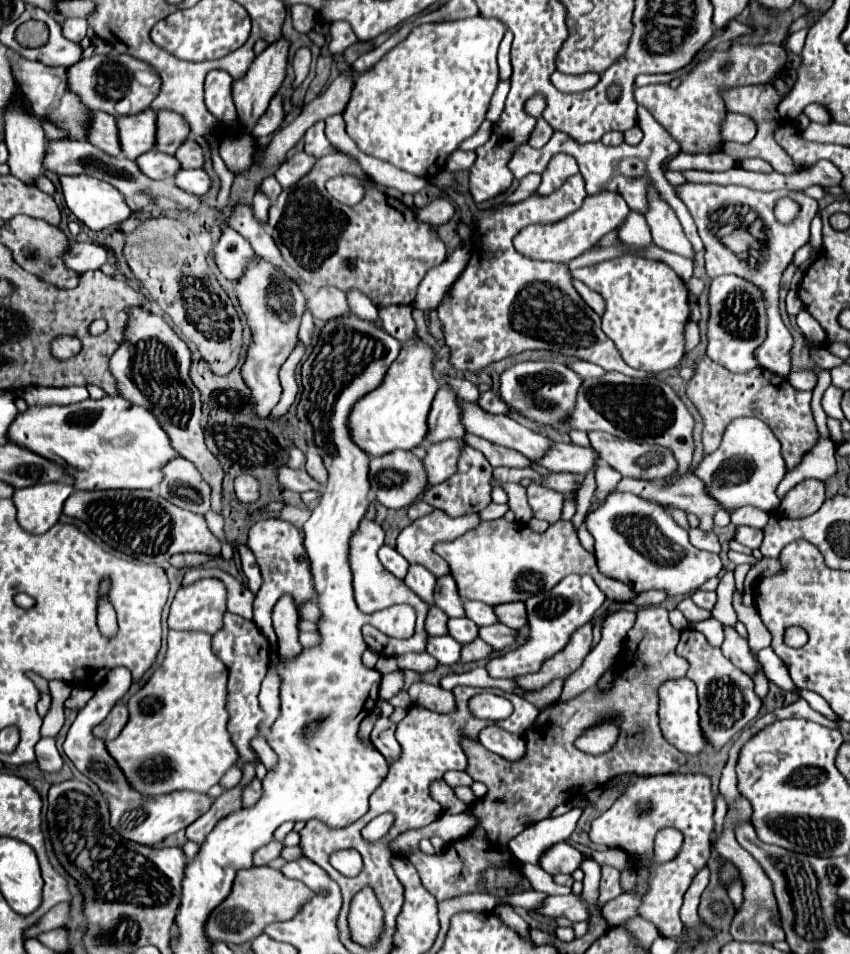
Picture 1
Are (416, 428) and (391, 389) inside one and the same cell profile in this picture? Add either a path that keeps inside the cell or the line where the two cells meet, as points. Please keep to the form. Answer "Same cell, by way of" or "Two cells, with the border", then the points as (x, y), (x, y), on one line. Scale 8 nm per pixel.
Same cell, by way of (403, 410)

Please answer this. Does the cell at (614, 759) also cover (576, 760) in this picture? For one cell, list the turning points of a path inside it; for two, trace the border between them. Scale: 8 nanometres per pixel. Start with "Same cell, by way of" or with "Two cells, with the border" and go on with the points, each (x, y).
Same cell, by way of (584, 760)

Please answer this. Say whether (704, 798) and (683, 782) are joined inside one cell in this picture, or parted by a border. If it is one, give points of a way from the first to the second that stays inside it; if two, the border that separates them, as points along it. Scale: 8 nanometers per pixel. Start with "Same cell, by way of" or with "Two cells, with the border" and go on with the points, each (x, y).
Same cell, by way of (706, 784)

